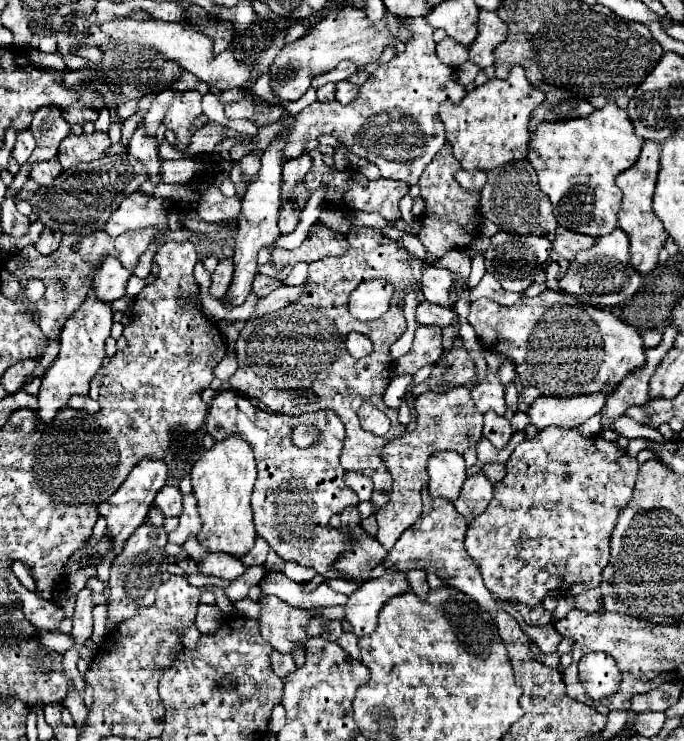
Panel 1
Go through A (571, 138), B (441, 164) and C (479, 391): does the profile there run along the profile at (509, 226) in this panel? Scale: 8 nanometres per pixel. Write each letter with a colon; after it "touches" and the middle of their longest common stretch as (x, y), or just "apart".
A: touches (542, 190)
B: touches (479, 206)
C: apart

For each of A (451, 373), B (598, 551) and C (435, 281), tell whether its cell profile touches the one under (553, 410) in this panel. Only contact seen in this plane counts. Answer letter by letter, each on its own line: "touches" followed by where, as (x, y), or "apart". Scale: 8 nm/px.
A: apart
B: touches (558, 427)
C: apart

